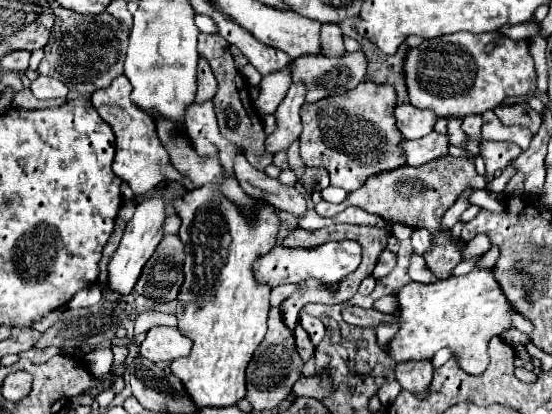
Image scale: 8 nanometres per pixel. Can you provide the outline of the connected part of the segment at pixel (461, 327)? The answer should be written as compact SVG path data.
M477 267L467 275L447 277L435 283L411 281L399 289L397 297L401 307L401 327L391 341L391 357L395 361L421 361L431 359L439 349L449 347L459 359L459 365L473 375L487 369L489 339L511 329L511 317L517 315L507 295L503 295L493 267Z

